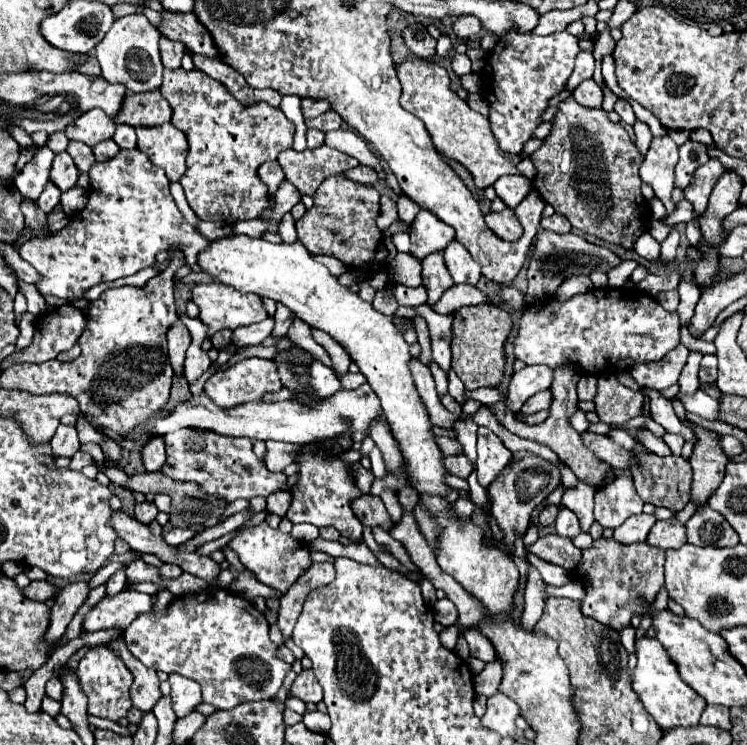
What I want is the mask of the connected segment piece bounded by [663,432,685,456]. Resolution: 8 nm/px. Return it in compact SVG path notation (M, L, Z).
M667 432L667 436L663 436L663 440L665 440L665 444L671 448L671 452L673 452L675 456L681 456L681 448L683 448L685 440L683 440L679 434L669 434L669 432Z

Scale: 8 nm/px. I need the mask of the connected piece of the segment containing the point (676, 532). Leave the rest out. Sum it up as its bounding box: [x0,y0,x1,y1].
[647,518,687,550]

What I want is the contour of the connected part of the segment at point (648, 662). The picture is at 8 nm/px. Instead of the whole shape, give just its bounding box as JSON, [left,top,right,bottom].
[633,636,707,728]

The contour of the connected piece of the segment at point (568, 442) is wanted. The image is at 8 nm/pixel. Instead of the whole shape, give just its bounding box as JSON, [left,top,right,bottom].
[487,366,615,488]

